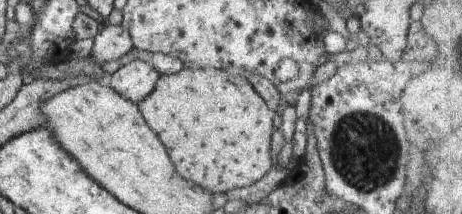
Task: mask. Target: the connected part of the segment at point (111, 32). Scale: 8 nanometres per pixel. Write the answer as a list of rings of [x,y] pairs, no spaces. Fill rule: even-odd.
[[[107,25],[96,35],[91,54],[101,61],[118,60],[134,48],[130,33],[122,25]]]

